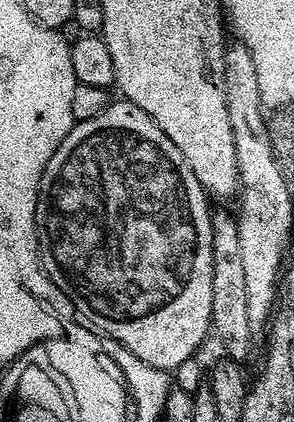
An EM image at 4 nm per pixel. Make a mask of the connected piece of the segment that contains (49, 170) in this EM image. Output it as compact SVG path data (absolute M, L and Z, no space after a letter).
M116 99L109 103L102 115L94 115L94 119L86 119L85 121L77 121L72 126L72 130L66 135L66 139L62 139L62 143L54 151L54 155L50 159L50 163L46 163L46 171L40 180L40 197L36 201L36 231L40 239L40 263L44 270L48 272L49 279L56 284L65 296L70 299L70 303L75 307L76 312L80 314L83 320L87 321L93 329L104 334L105 337L113 337L119 345L126 347L126 351L130 351L134 355L138 355L138 359L142 359L142 363L146 363L155 369L163 369L165 371L175 371L178 363L182 363L182 359L190 359L197 352L196 348L204 341L204 336L209 336L212 328L212 312L210 311L210 303L214 295L214 267L212 266L212 215L210 212L209 198L206 196L204 189L198 183L198 179L194 175L194 171L190 171L190 167L186 163L186 159L182 159L182 151L178 151L178 147L174 147L174 143L170 143L170 139L166 139L166 135L162 131L162 127L158 127L158 123L154 123L154 119L150 119L150 115L146 115L146 111L142 111L134 103L123 99Z

